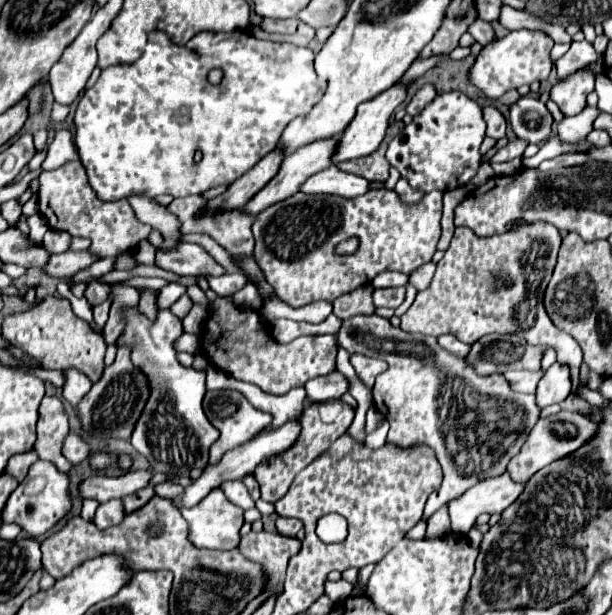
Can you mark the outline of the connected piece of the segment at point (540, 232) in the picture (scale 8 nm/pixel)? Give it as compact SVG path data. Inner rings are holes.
M545 222L523 224L501 236L477 238L469 228L457 228L453 240L437 264L437 272L427 290L417 292L409 310L401 316L399 328L403 332L417 332L425 336L453 334L465 344L473 344L485 334L517 334L525 336L529 344L553 348L557 360L571 372L571 394L579 396L581 388L581 348L563 330L559 330L543 308L543 292L551 280L561 236L557 228ZM503 270L513 276L511 290L493 290L491 272Z

